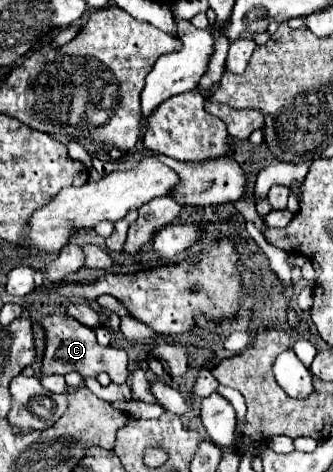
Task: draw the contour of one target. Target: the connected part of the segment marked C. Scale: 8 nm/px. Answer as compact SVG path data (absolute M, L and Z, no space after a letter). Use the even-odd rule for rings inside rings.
M47 315L47 317L43 317L43 329L47 331L47 347L45 347L41 373L65 375L69 371L77 371L79 375L97 377L101 371L105 371L113 383L117 383L117 385L125 383L125 379L129 375L127 351L117 349L117 347L101 347L97 343L95 331L91 327L83 327L79 321L67 317L67 315Z

